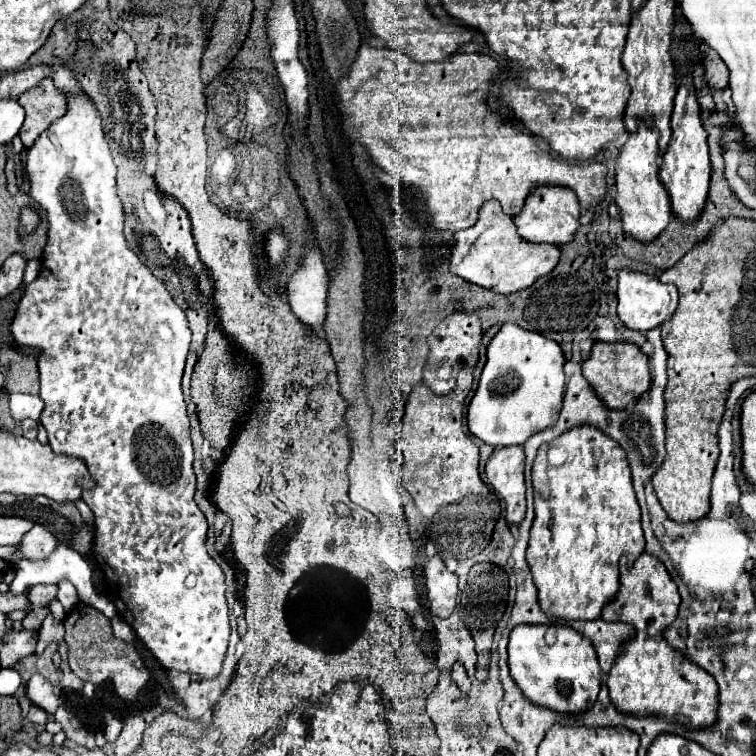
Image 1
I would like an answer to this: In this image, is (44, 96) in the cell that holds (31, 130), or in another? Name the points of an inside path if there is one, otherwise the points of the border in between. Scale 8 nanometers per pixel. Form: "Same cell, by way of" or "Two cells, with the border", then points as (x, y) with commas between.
Same cell, by way of (44, 114)

